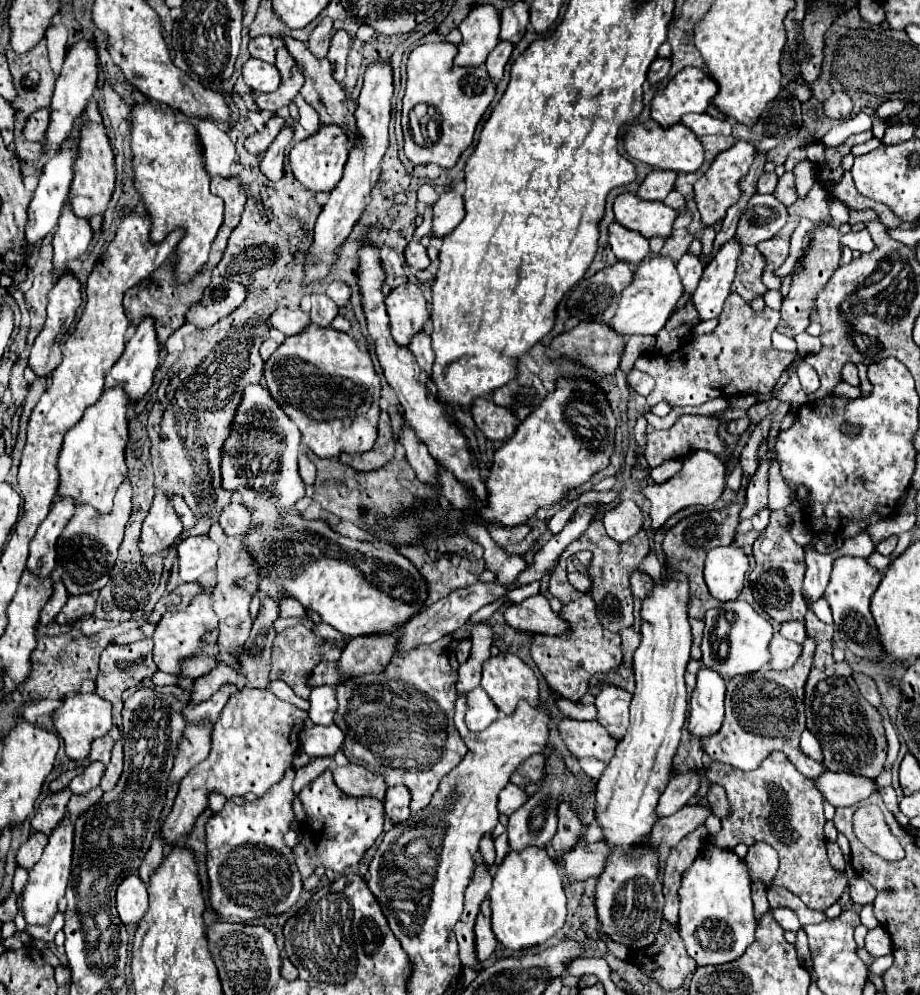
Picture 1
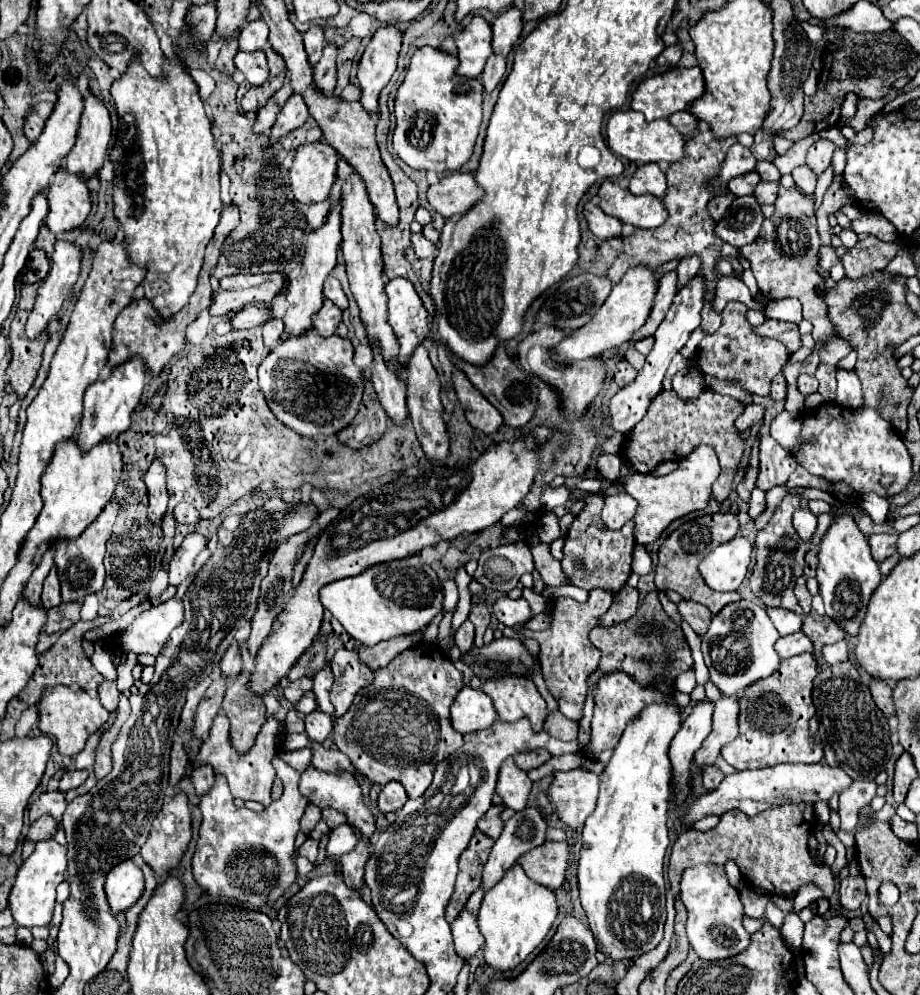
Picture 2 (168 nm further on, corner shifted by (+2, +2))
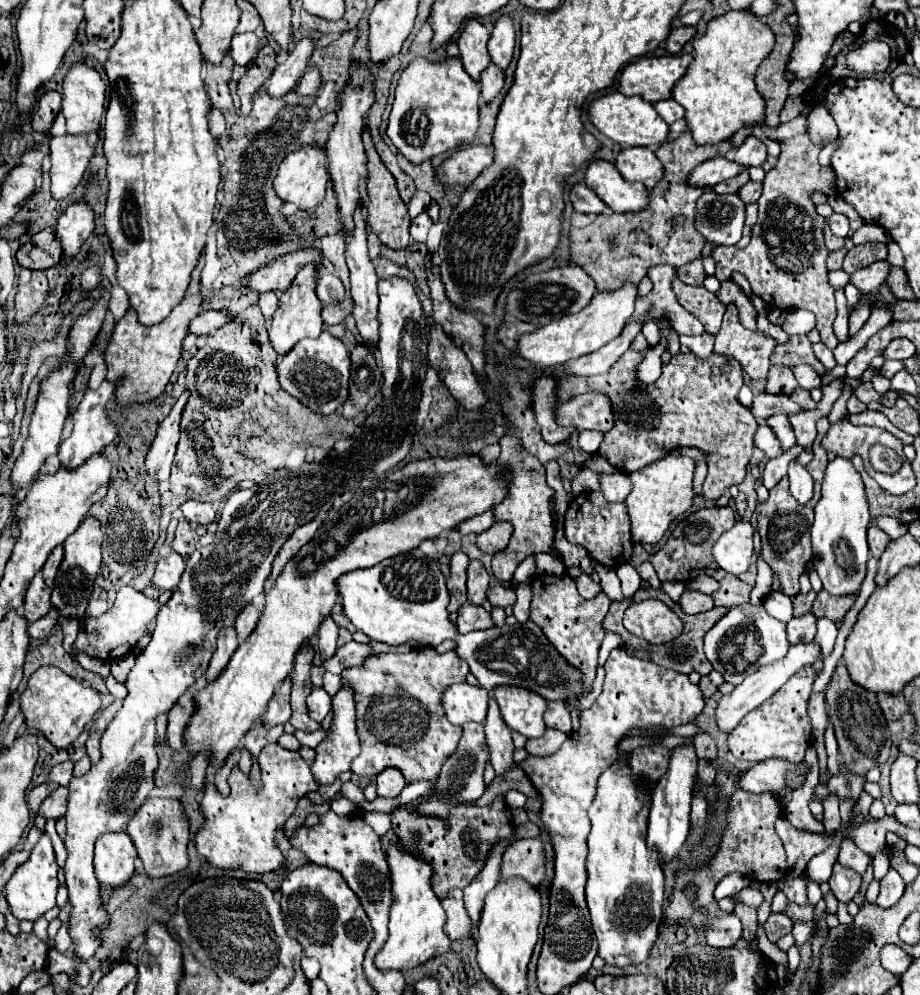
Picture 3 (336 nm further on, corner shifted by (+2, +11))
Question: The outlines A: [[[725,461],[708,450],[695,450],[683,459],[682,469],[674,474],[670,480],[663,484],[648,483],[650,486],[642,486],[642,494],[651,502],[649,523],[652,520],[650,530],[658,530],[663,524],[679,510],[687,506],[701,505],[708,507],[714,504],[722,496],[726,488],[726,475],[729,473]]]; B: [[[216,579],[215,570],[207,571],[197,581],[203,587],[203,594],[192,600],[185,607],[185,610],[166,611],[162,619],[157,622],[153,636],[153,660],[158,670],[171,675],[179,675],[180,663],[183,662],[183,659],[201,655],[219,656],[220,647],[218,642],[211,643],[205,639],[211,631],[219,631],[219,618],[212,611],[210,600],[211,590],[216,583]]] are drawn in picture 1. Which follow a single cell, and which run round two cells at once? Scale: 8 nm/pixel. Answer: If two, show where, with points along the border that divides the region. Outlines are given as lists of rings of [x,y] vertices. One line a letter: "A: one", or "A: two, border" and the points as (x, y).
A: one
B: one

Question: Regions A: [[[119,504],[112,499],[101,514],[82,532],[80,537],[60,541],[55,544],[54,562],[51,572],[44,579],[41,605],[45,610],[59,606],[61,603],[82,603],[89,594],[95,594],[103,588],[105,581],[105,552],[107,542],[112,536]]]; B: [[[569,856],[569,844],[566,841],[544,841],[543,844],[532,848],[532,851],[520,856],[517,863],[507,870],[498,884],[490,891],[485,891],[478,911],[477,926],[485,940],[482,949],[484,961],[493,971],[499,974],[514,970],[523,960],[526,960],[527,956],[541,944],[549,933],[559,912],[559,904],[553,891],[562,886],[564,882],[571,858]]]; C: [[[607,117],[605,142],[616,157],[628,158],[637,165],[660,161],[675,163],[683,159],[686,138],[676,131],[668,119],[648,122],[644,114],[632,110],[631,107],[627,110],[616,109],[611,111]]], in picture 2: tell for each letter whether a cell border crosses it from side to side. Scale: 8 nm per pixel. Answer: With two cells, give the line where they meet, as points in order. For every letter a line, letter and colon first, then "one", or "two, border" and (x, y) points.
A: two, border (55, 564), (59, 583), (62, 602)
B: two, border (516, 863), (533, 881), (553, 890)
C: one

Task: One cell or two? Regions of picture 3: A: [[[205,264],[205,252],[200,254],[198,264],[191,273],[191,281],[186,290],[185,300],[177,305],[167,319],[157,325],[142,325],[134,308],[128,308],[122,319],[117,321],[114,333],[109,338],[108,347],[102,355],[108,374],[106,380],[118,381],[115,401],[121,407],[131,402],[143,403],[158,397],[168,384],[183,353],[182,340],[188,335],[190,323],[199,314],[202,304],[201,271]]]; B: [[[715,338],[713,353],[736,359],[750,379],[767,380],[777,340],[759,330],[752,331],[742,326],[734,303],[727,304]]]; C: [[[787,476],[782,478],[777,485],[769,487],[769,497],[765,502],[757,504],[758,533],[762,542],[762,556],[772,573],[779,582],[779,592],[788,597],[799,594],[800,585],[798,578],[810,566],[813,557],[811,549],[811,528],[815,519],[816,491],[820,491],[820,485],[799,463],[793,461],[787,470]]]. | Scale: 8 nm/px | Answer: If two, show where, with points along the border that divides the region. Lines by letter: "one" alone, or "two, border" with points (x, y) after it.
A: one
B: one
C: two, border (787, 475), (789, 493), (802, 506), (810, 500), (814, 487)

